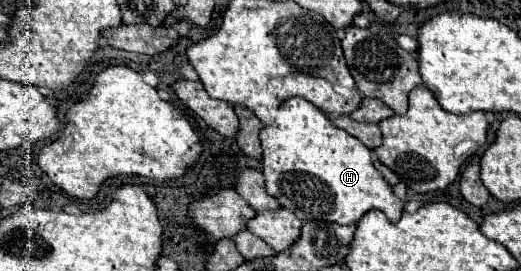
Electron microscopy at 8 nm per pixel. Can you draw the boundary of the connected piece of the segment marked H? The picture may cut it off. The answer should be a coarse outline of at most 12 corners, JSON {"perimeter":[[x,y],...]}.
{"perimeter":[[307,100],[259,132],[265,192],[301,220],[403,202]]}

